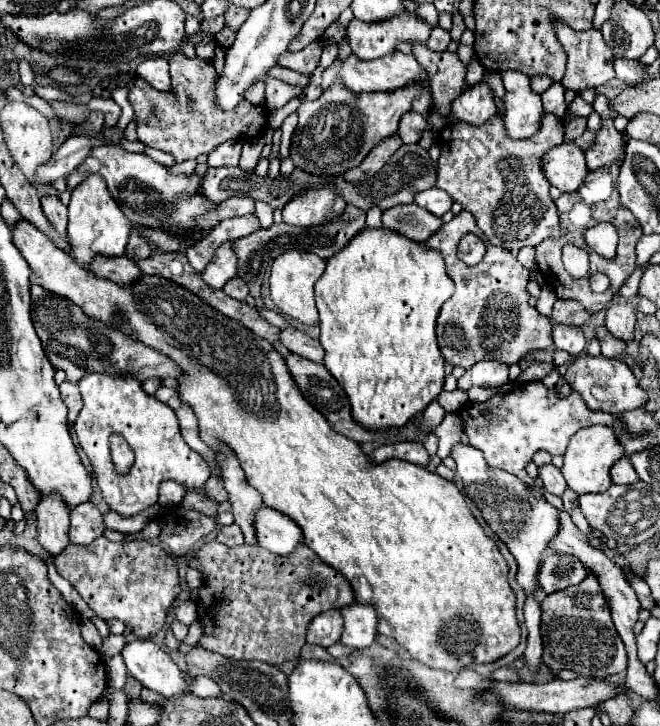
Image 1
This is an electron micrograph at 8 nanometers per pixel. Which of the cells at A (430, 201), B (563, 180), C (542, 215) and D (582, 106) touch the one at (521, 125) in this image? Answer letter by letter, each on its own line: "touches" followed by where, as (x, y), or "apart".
A: apart
B: apart
C: touches (520, 138)
D: apart

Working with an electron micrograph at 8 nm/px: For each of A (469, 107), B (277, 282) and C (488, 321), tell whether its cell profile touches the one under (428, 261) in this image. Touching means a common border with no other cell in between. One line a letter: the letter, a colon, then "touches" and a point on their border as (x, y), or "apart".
A: apart
B: touches (314, 293)
C: touches (444, 301)

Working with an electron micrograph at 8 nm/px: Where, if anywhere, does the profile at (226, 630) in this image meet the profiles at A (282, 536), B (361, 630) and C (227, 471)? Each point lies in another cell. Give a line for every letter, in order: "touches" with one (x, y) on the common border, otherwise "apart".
A: touches (278, 553)
B: touches (348, 605)
C: touches (251, 545)

